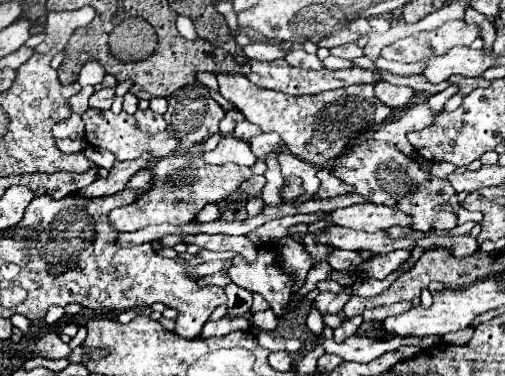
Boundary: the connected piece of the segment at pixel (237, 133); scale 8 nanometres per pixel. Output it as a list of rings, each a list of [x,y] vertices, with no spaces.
[[[242,121],[242,123],[238,123],[236,129],[234,129],[234,137],[242,139],[242,141],[250,141],[250,139],[256,137],[258,133],[262,133],[262,131],[260,131],[256,125],[252,125],[250,121]]]

